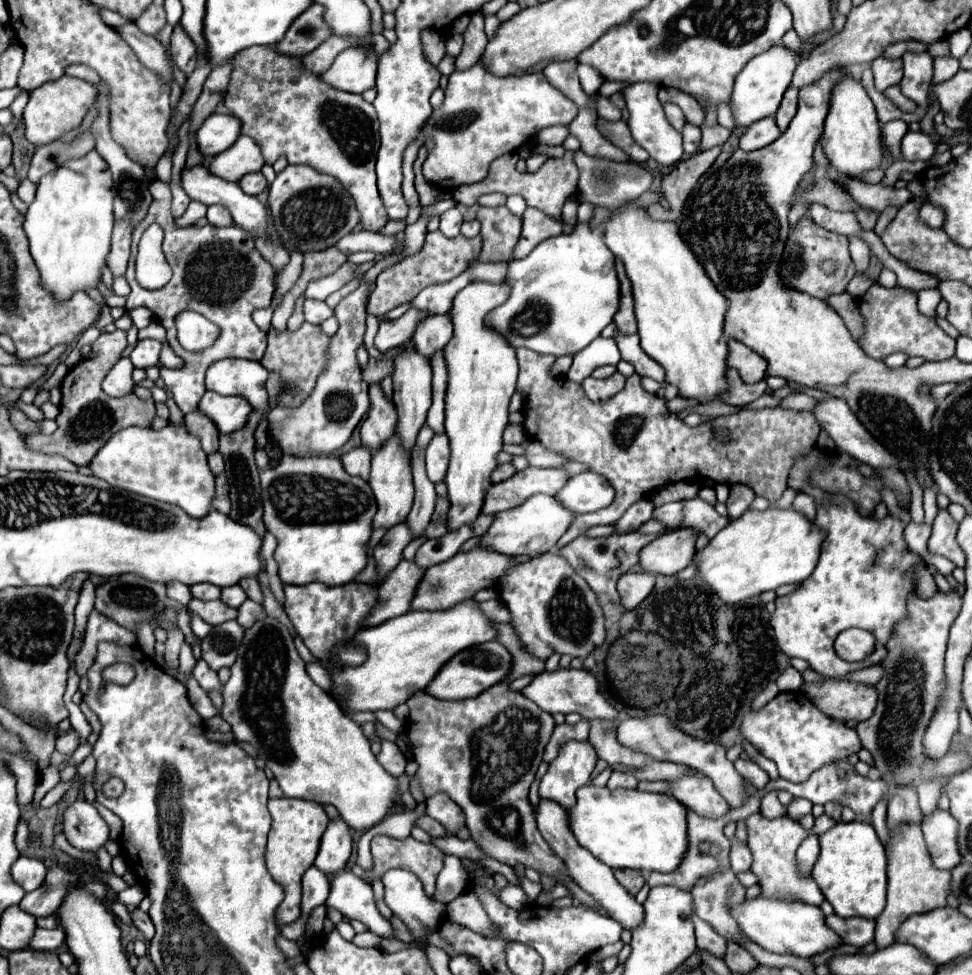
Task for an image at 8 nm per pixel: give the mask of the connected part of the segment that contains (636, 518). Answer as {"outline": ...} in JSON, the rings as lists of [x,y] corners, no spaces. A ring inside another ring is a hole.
{"outline":[[[644,496],[644,498],[638,500],[636,504],[632,504],[632,506],[626,510],[626,514],[624,514],[614,526],[618,528],[620,534],[630,532],[630,530],[638,528],[640,524],[648,522],[648,520],[652,518],[652,512],[654,512],[654,504],[652,504],[652,500],[650,500],[648,496]]]}

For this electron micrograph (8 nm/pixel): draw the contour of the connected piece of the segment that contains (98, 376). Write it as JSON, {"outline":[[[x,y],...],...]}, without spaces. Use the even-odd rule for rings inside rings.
{"outline":[[[114,330],[112,334],[102,332],[100,338],[92,344],[92,350],[96,352],[94,358],[82,360],[76,368],[68,372],[68,376],[62,382],[62,402],[60,402],[60,414],[56,416],[58,430],[52,436],[28,436],[26,446],[34,452],[44,454],[58,454],[66,460],[74,462],[76,466],[90,466],[92,458],[98,454],[98,450],[120,430],[128,426],[140,426],[150,428],[156,408],[154,400],[140,400],[136,394],[128,394],[124,398],[110,398],[102,392],[100,384],[108,370],[120,360],[122,350],[126,348],[126,332]]]}

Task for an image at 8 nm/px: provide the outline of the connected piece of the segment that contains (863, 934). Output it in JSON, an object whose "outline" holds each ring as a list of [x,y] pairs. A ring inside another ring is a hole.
{"outline":[[[836,914],[830,916],[830,928],[844,940],[844,944],[862,948],[874,940],[874,920],[868,918],[840,918]]]}

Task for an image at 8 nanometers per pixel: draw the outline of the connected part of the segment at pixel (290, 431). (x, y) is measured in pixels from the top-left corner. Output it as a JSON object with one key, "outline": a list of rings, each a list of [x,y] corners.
{"outline":[[[388,258],[378,260],[376,266],[366,272],[366,278],[360,284],[360,288],[354,290],[350,296],[346,296],[334,310],[340,322],[340,330],[332,336],[332,342],[328,346],[330,350],[328,370],[316,382],[316,388],[312,390],[312,394],[298,408],[276,406],[268,412],[268,436],[282,448],[284,454],[314,454],[314,452],[332,454],[350,440],[354,428],[368,412],[370,408],[368,384],[364,384],[360,376],[360,366],[356,362],[356,348],[362,344],[364,330],[366,330],[364,300],[368,298],[370,282],[388,266],[390,266]]]}

